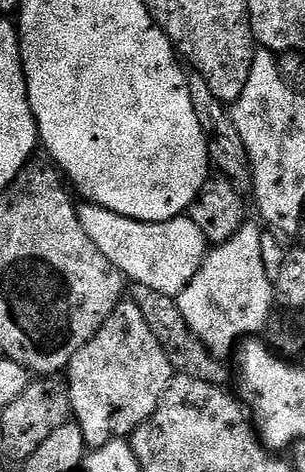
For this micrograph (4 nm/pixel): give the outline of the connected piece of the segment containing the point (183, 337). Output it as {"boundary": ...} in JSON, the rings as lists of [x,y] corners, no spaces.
{"boundary":[[[134,283],[128,291],[129,298],[135,303],[145,315],[146,321],[158,335],[167,357],[171,361],[173,370],[183,376],[201,378],[211,385],[225,386],[228,377],[231,378],[231,370],[215,352],[212,352],[201,339],[201,336],[193,329],[192,325],[185,319],[182,310],[175,298],[166,296],[160,291],[151,290],[142,284]]]}

